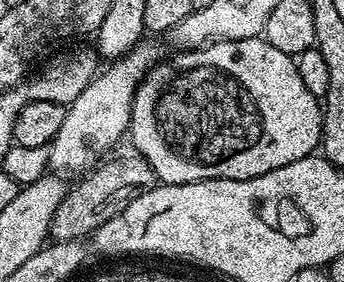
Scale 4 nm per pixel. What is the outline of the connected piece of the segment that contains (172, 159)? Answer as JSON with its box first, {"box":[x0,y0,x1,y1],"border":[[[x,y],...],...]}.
{"box":[129,38,323,184],"border":[[[265,38],[222,40],[203,48],[179,50],[172,60],[155,65],[133,98],[129,138],[138,155],[153,166],[161,184],[192,184],[202,180],[244,180],[269,174],[289,162],[312,155],[323,133],[320,97],[309,94],[294,59],[286,56]]]}

